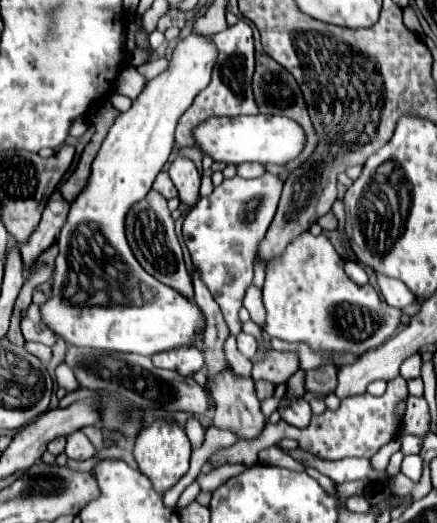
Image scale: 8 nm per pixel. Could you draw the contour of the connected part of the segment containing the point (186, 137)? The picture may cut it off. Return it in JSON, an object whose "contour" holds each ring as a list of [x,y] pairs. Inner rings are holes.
{"contour":[[[240,20],[236,26],[228,26],[224,32],[212,36],[220,54],[212,72],[212,82],[204,88],[192,106],[180,116],[176,128],[176,144],[178,146],[196,146],[192,138],[192,130],[212,116],[240,116],[240,114],[258,114],[258,106],[252,96],[252,74],[254,74],[254,40],[252,28],[248,22]]]}

